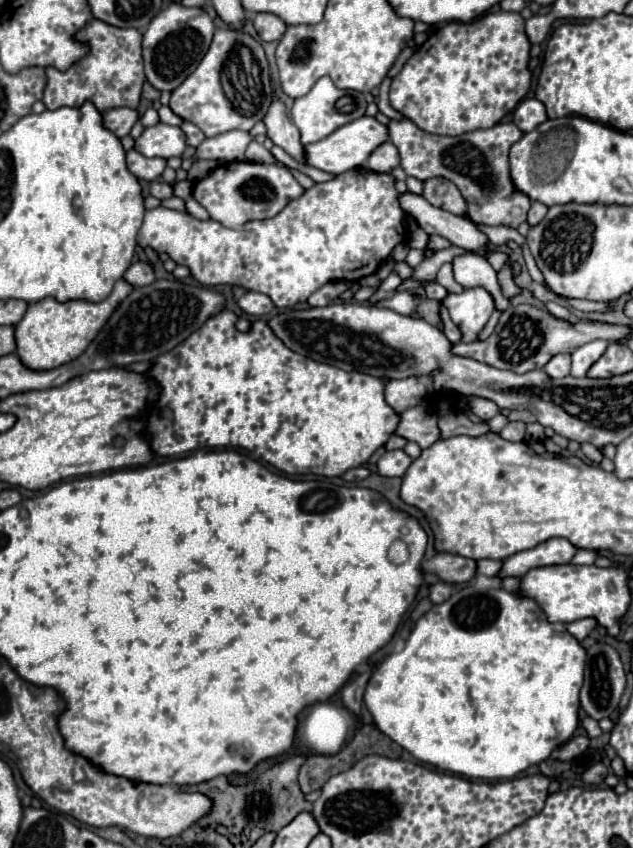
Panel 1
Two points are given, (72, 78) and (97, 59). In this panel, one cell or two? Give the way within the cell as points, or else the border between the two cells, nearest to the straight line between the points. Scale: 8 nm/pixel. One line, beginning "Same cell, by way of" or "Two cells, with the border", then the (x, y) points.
Same cell, by way of (89, 73)

